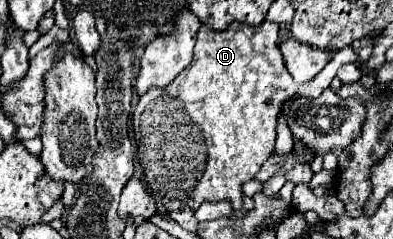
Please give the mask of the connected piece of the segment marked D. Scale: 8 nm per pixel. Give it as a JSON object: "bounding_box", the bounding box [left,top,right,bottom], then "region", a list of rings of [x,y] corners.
{"bounding_box":[133,22,371,210],"region":[[[233,22],[221,32],[202,24],[197,33],[193,62],[167,88],[151,88],[139,98],[139,104],[133,112],[133,132],[139,152],[139,164],[145,170],[145,182],[149,186],[149,192],[163,208],[197,210],[205,200],[231,200],[231,206],[239,210],[243,204],[241,184],[251,180],[273,152],[281,104],[294,94],[318,98],[330,86],[338,69],[346,63],[355,64],[363,74],[371,74],[367,70],[367,64],[359,62],[359,56],[352,47],[346,46],[333,55],[331,61],[313,80],[298,84],[285,68],[277,44],[277,32],[279,26],[275,22],[263,22],[259,26],[245,26]]]}

